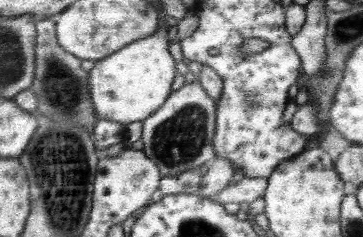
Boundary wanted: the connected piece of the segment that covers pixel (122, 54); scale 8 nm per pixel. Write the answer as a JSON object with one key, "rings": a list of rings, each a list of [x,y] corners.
{"rings":[[[158,30],[152,36],[132,42],[110,54],[109,58],[98,61],[98,66],[94,66],[90,74],[99,122],[110,120],[128,126],[134,122],[144,122],[165,105],[171,94],[176,70],[174,60],[168,54],[166,34]]]}

